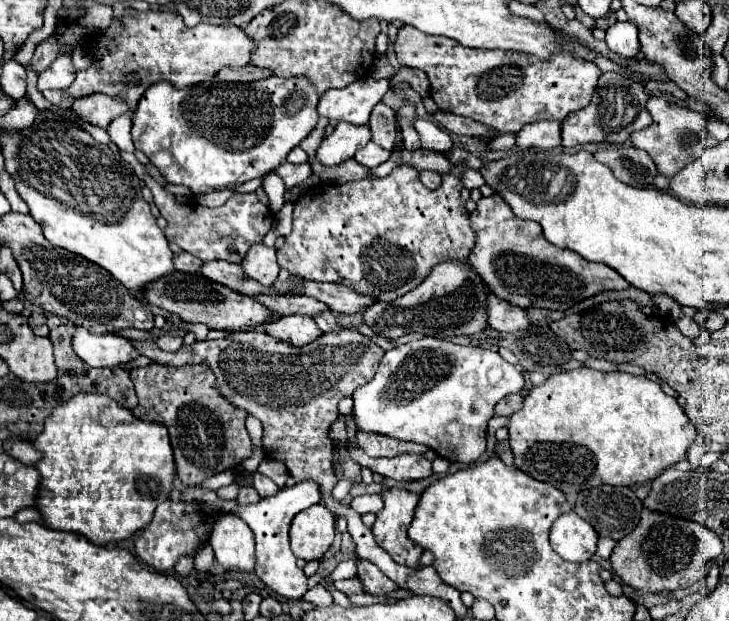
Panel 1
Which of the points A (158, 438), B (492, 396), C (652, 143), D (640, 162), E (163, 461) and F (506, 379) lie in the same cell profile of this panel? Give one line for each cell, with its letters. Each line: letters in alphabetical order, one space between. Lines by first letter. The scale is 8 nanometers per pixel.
A E
B F
C
D

